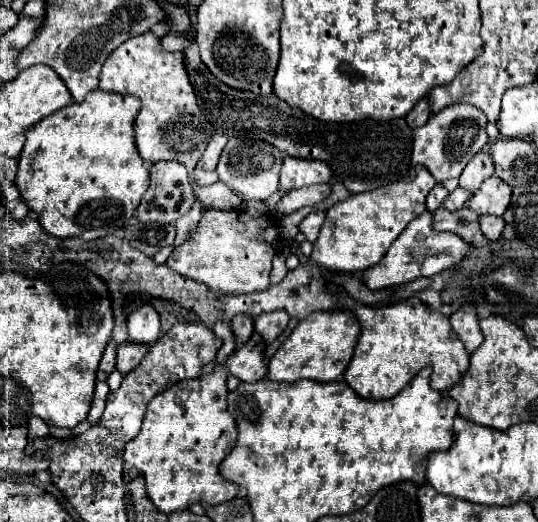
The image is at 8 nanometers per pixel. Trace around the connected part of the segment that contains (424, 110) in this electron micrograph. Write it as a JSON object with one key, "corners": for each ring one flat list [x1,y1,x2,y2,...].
{"corners":[[421,98,421,100,415,104,413,112,409,112,409,114,405,116,405,120,409,120,409,126,411,126,411,128,417,128,417,126,423,126,423,124,427,122,429,114,431,114,429,102,427,102,427,98]]}

